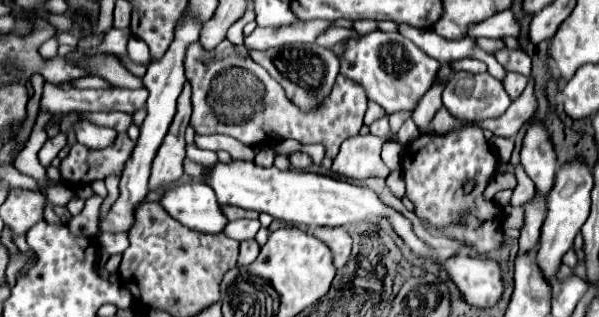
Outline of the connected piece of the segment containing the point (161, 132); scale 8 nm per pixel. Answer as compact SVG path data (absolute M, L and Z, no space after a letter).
M183 16L183 20L177 24L175 28L175 40L171 42L169 50L165 52L163 58L159 60L151 60L149 62L149 68L147 68L147 74L143 76L143 84L145 88L149 90L149 100L147 100L147 118L141 126L141 136L127 160L127 168L123 168L123 174L121 174L121 184L119 184L119 198L117 202L111 206L109 214L103 216L99 220L99 232L127 232L133 224L133 210L135 206L145 198L145 194L149 192L149 174L151 174L151 164L153 164L153 158L169 130L169 124L175 116L175 102L177 102L177 96L181 94L183 90L183 84L185 84L185 72L183 72L183 54L185 54L185 48L187 44L191 42L197 42L199 38L199 30L201 30L201 24L189 20L187 16Z

